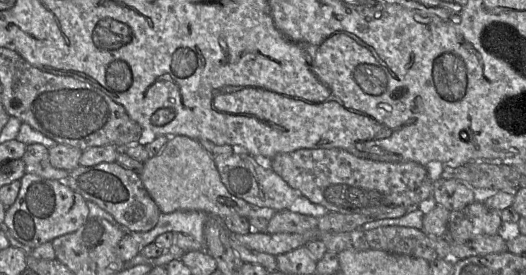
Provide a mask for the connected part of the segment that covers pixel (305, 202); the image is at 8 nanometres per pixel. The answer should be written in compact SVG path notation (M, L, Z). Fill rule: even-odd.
M235 151L229 157L217 158L215 164L221 181L230 194L254 207L274 211L290 210L316 218L329 212L324 206L311 202L299 191L290 187L272 168L265 167L261 160L256 160L251 154Z

